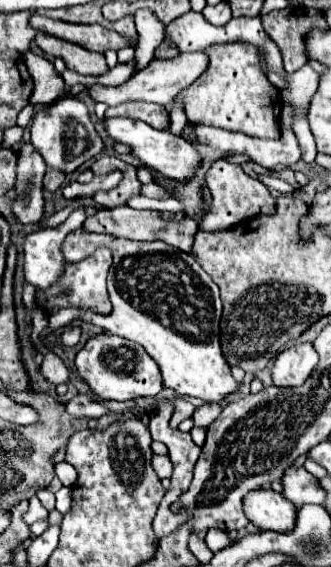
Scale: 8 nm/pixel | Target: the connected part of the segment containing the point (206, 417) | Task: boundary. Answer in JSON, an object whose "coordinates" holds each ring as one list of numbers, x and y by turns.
{"coordinates":[[203,404,203,406,195,408,195,412,193,412,191,418,193,418,195,426,207,428,219,414,221,414,221,406,217,406,217,404]]}

